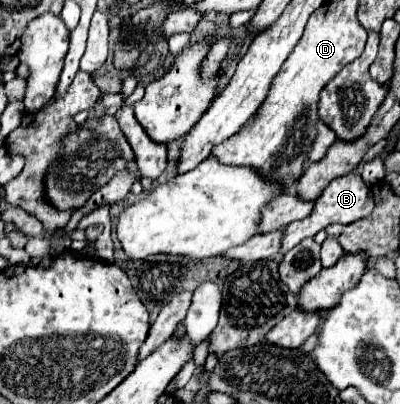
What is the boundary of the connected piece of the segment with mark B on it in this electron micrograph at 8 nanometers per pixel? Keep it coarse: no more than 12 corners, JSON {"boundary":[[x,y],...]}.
{"boundary":[[359,175],[329,183],[303,221],[283,229],[285,255],[331,223],[353,223],[373,211]]}

